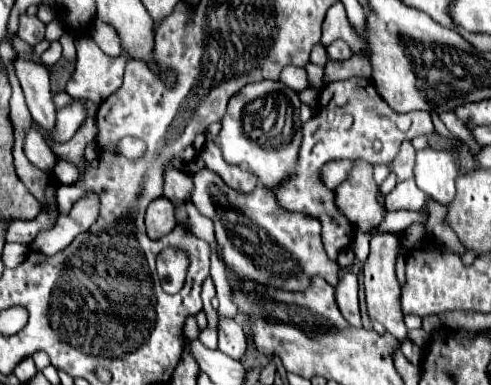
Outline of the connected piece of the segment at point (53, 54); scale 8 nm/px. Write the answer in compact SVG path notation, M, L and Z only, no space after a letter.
M55 41L55 43L51 43L51 47L41 55L41 63L43 63L45 67L51 67L51 65L55 65L59 59L61 59L61 43Z

